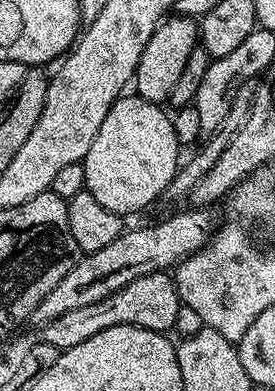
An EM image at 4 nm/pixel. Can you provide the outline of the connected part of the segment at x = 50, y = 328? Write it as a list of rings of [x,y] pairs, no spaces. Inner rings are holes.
[[[170,273],[141,276],[133,280],[133,284],[113,292],[113,296],[105,296],[105,300],[97,300],[97,304],[89,304],[89,308],[76,308],[73,312],[65,312],[60,318],[46,323],[42,327],[41,338],[62,352],[89,340],[89,336],[97,336],[97,332],[105,332],[105,328],[114,326],[140,326],[146,330],[167,332],[174,327],[180,305],[175,279]]]

